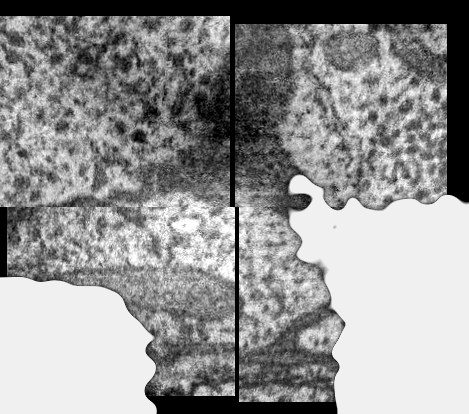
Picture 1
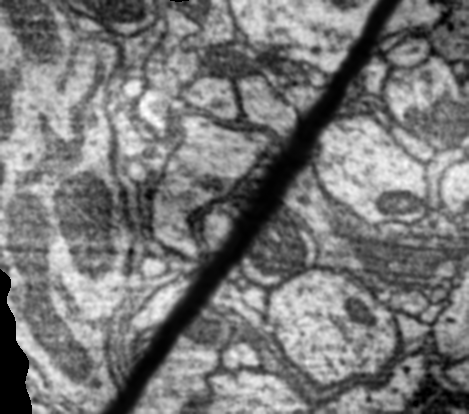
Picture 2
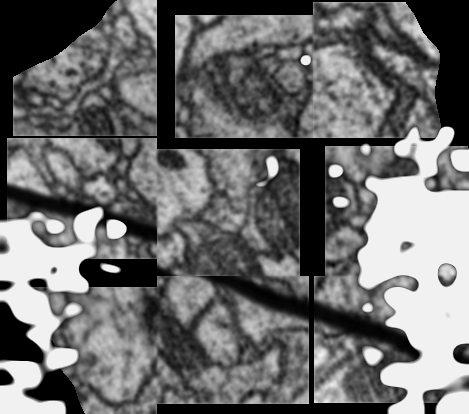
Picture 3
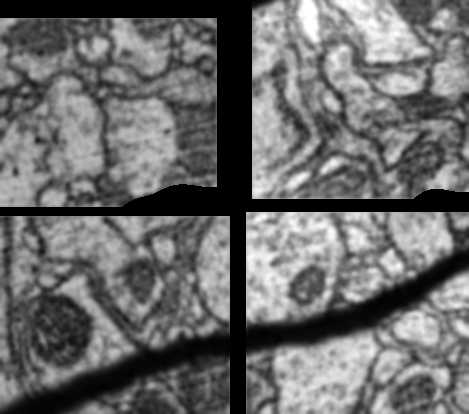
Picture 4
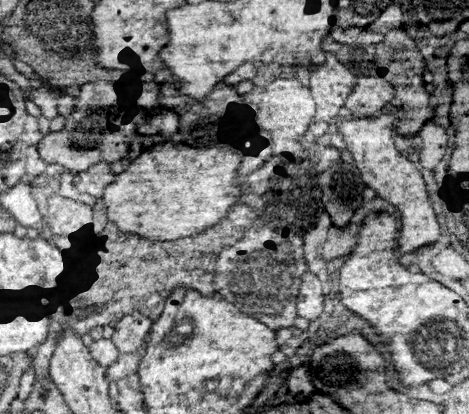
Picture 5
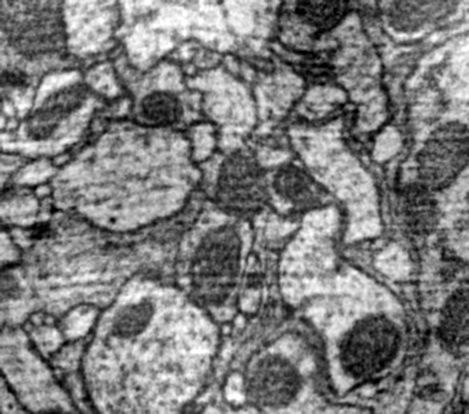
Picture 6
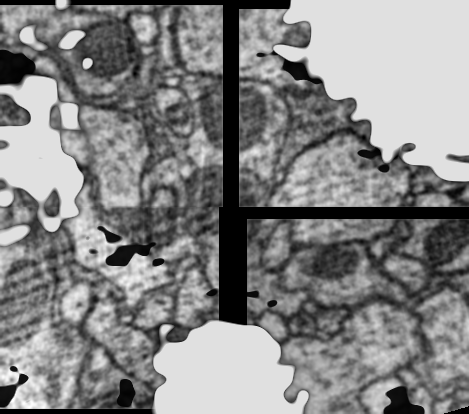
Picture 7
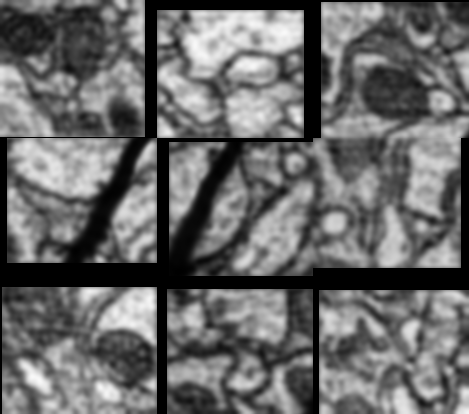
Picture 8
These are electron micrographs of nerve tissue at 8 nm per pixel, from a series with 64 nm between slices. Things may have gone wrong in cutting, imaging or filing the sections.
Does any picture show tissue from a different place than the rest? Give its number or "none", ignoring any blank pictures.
1

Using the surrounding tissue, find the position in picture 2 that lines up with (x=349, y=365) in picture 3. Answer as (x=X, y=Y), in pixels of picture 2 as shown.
(x=108, y=188)

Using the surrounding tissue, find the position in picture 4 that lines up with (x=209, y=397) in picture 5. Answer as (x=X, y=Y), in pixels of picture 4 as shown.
(x=260, y=225)

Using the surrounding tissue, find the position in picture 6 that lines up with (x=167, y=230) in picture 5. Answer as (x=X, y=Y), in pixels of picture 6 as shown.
(x=125, y=220)

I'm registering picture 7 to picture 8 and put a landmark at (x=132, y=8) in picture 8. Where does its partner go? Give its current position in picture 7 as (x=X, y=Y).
(x=288, y=227)

